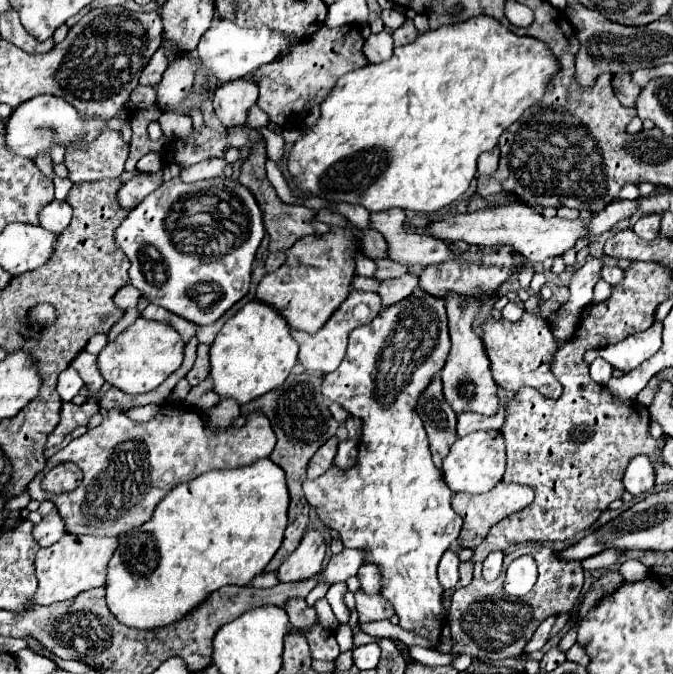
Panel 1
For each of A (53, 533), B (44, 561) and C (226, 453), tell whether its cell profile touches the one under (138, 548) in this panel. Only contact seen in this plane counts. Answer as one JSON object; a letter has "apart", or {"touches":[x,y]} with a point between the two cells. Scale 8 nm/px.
{"A":"apart","B":{"touches":[109,560]},"C":{"touches":[186,482]}}

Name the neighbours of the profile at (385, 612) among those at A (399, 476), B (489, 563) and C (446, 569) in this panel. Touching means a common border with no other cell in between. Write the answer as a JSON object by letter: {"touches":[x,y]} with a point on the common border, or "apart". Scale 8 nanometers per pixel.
{"A":{"touches":[389,602]},"B":"apart","C":"apart"}

